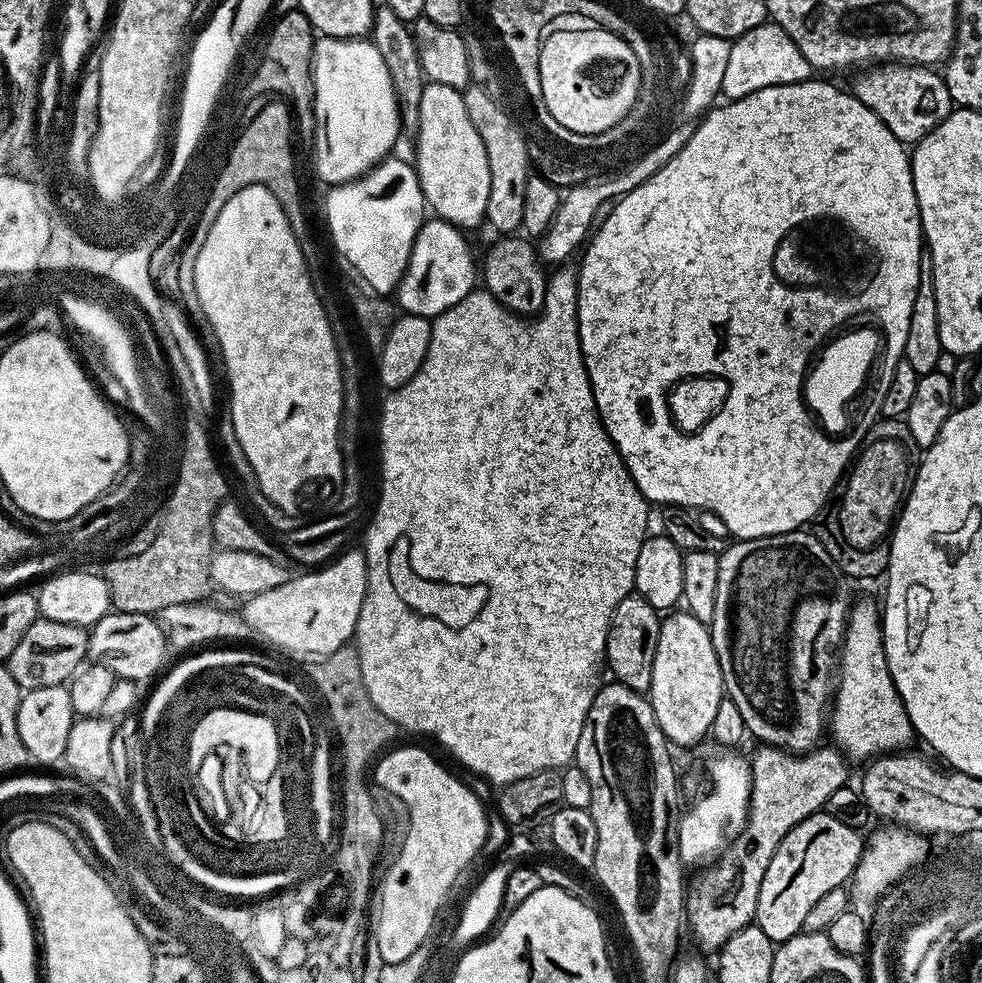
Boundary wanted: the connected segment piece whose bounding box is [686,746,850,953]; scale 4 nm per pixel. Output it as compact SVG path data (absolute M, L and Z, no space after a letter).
M760 746L750 756L752 798L748 806L748 825L732 841L732 857L721 859L712 866L717 868L709 867L709 872L693 888L691 885L686 900L686 924L689 929L692 927L692 936L698 947L715 953L731 936L738 934L738 930L755 921L758 890L762 890L766 866L770 866L770 858L774 858L774 850L778 850L782 838L786 838L798 822L817 815L823 809L820 807L847 785L844 783L848 780L849 761L835 747L824 747L797 754Z

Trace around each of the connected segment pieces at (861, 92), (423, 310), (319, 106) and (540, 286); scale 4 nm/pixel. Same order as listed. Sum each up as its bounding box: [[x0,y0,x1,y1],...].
[[850,62,954,145],[394,219,478,318],[312,36,402,186],[482,234,548,313]]

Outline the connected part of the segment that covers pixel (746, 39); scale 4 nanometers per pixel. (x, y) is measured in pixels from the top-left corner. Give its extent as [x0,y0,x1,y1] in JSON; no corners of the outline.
[721,22,811,100]

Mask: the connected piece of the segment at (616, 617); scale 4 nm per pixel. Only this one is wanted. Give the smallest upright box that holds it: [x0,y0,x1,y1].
[604,595,661,693]

